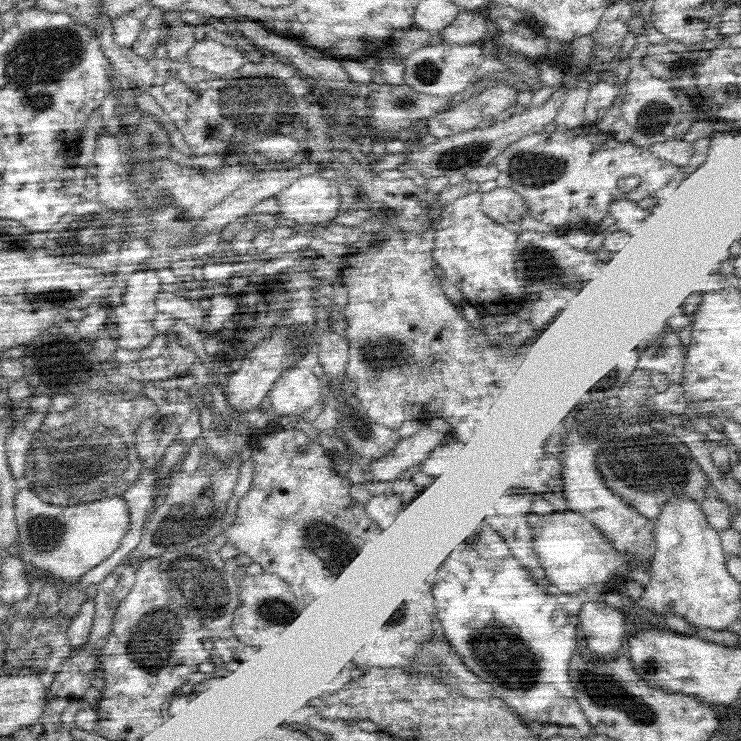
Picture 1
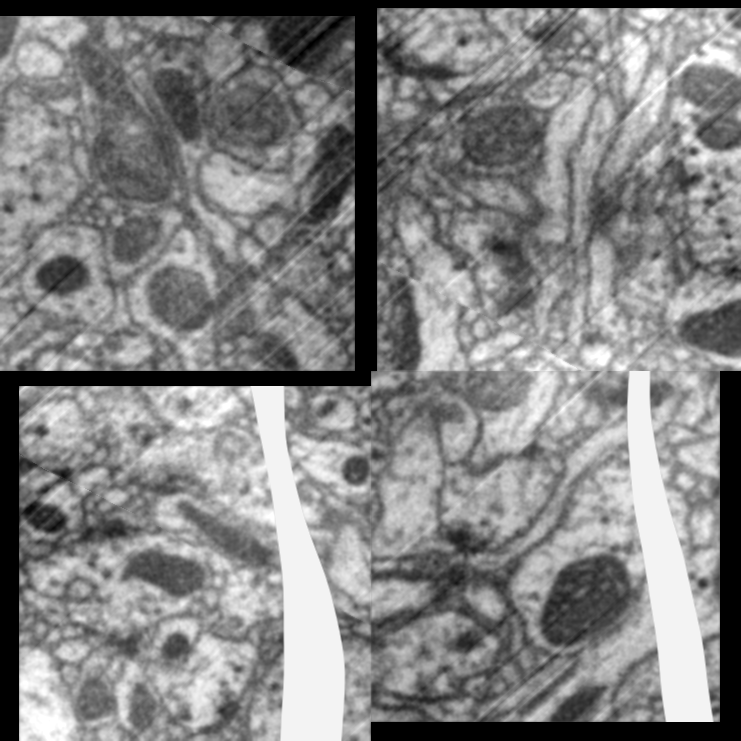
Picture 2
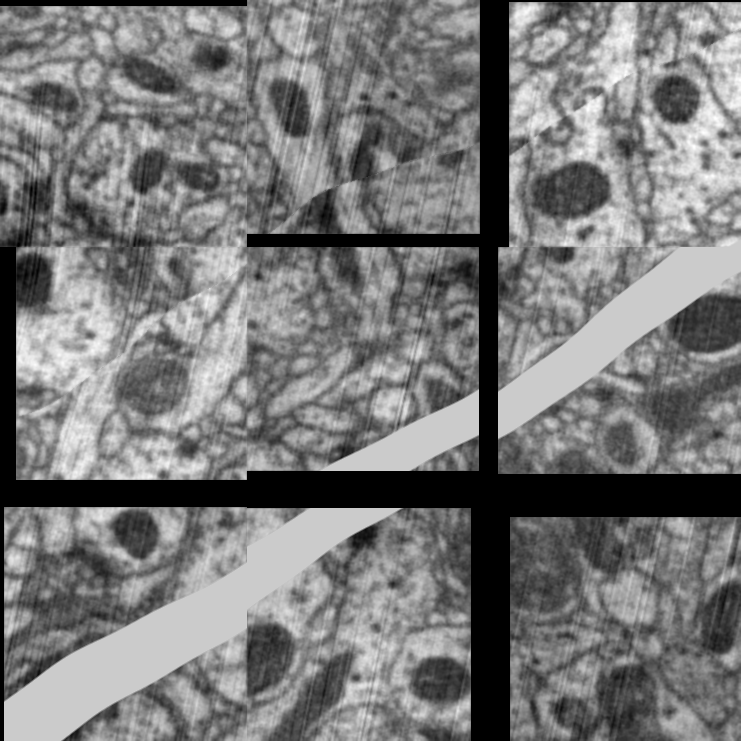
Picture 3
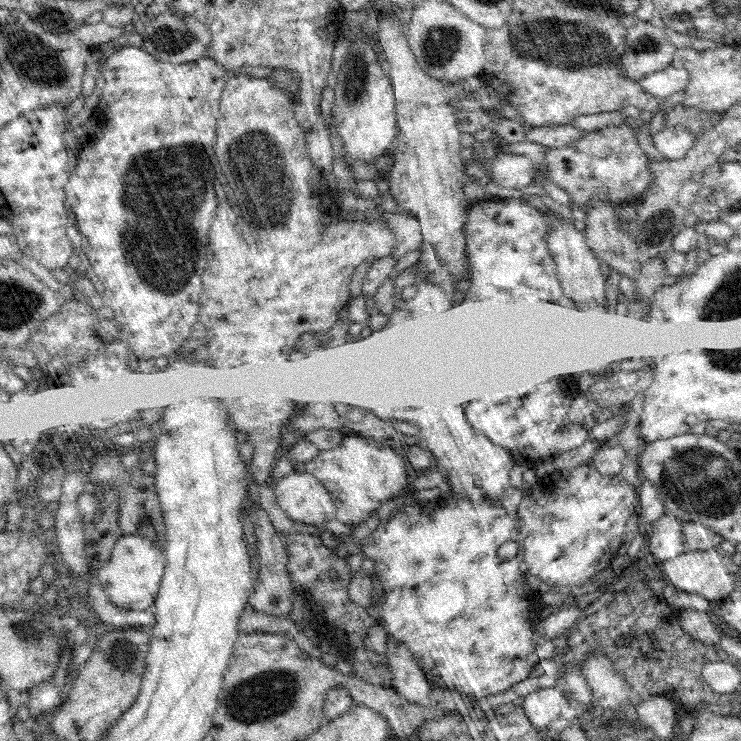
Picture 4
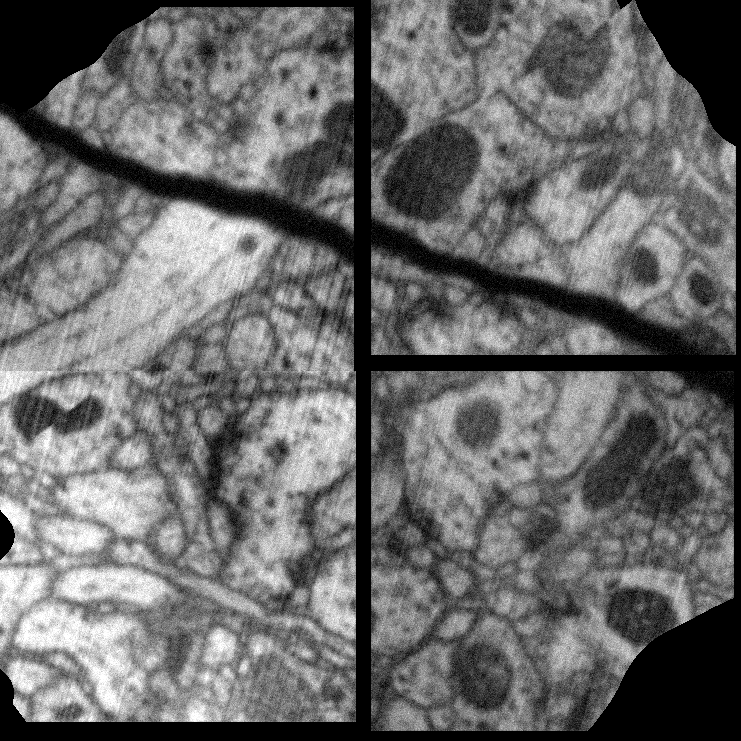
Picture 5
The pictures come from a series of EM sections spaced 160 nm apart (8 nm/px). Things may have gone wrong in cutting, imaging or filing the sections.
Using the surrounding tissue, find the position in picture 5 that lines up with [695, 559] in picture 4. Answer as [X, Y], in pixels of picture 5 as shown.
[421, 724]

